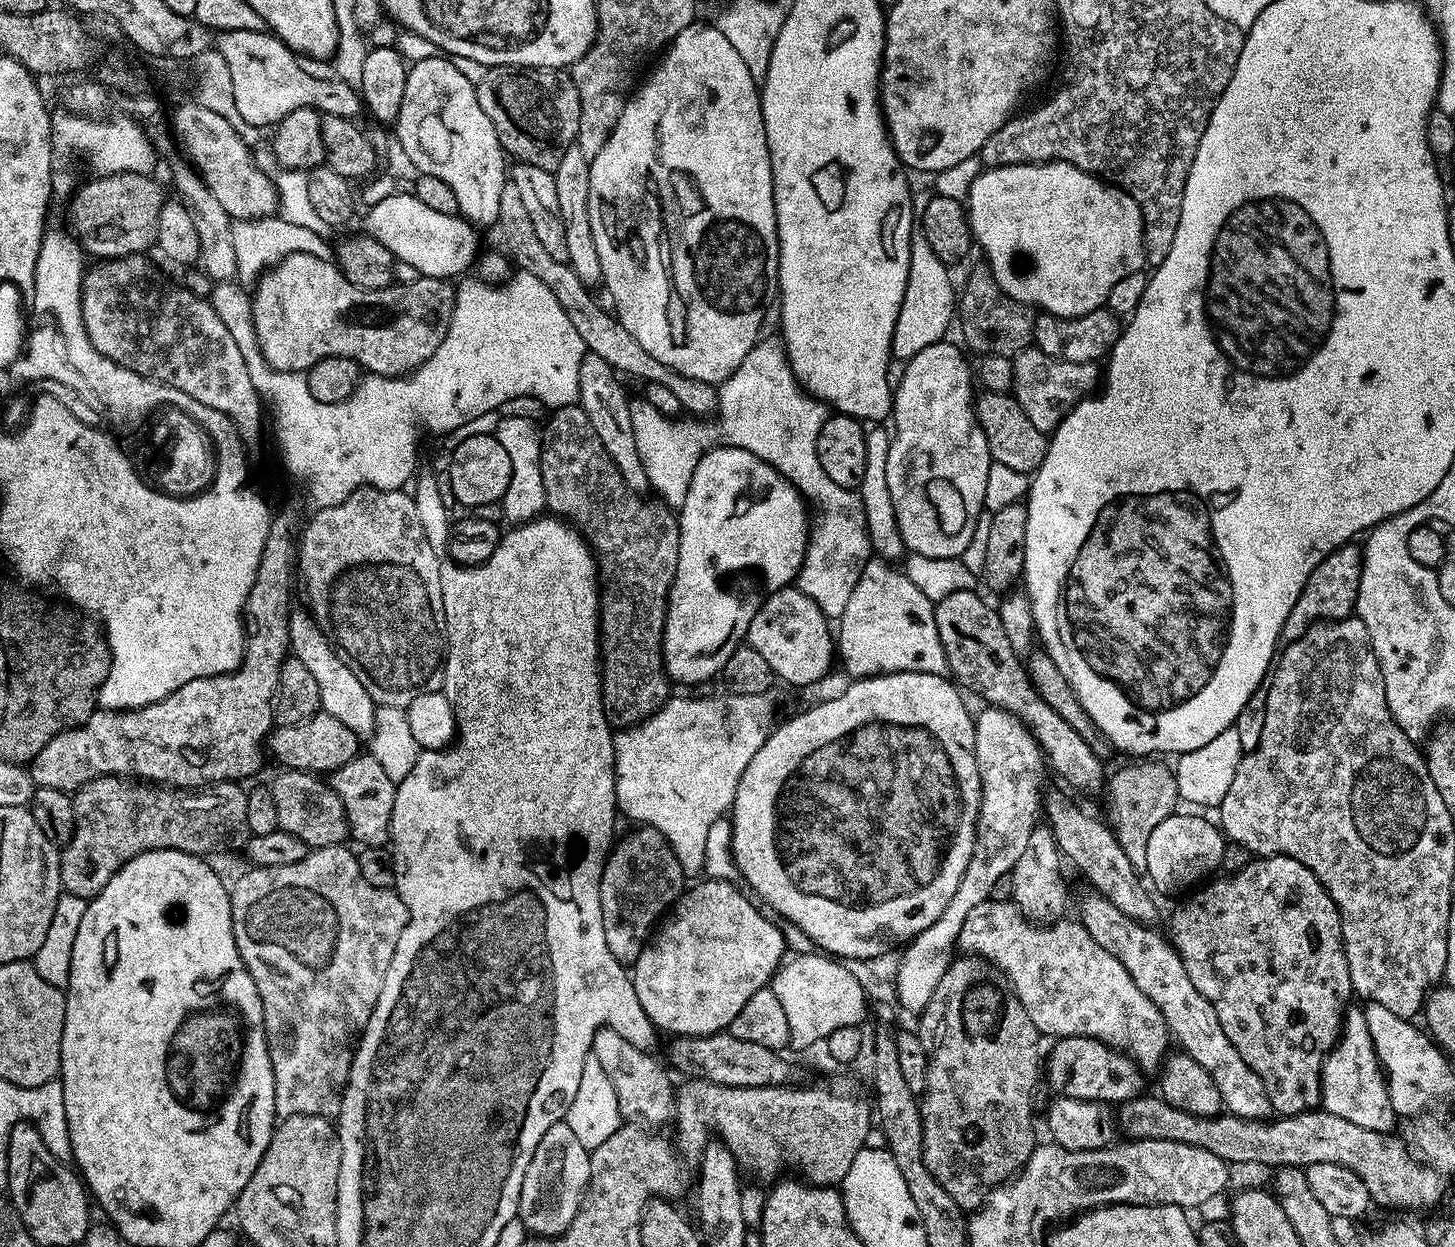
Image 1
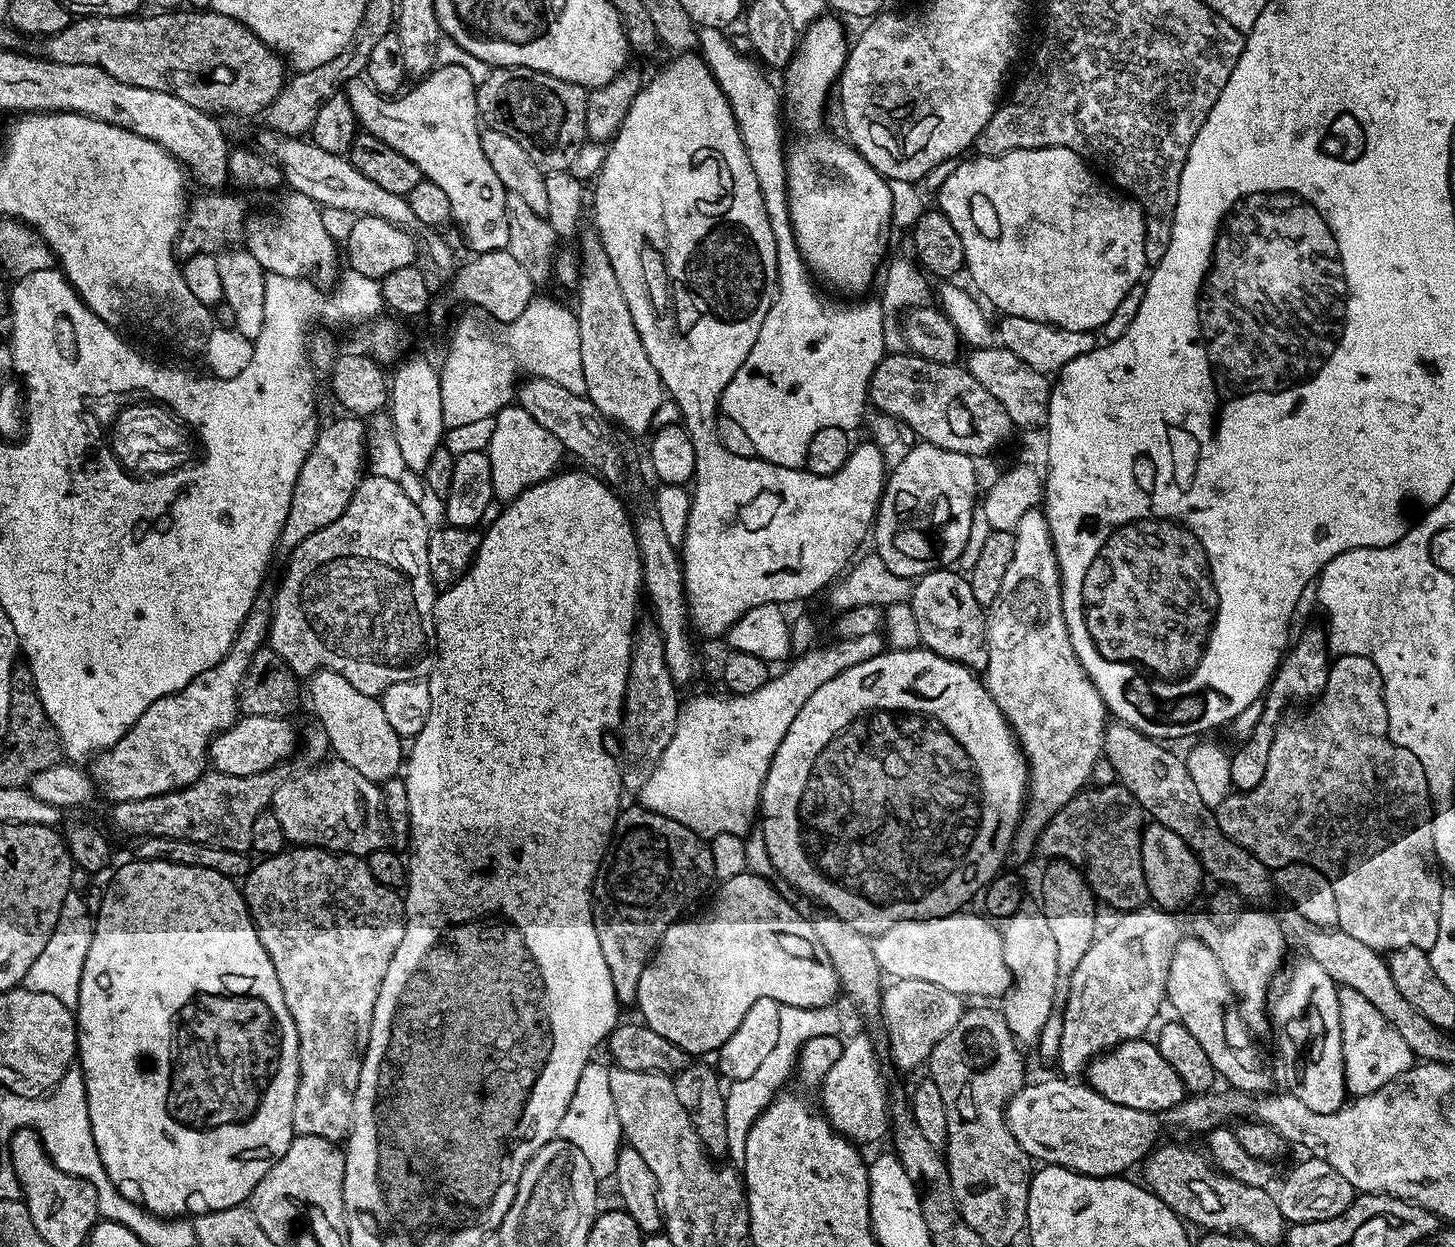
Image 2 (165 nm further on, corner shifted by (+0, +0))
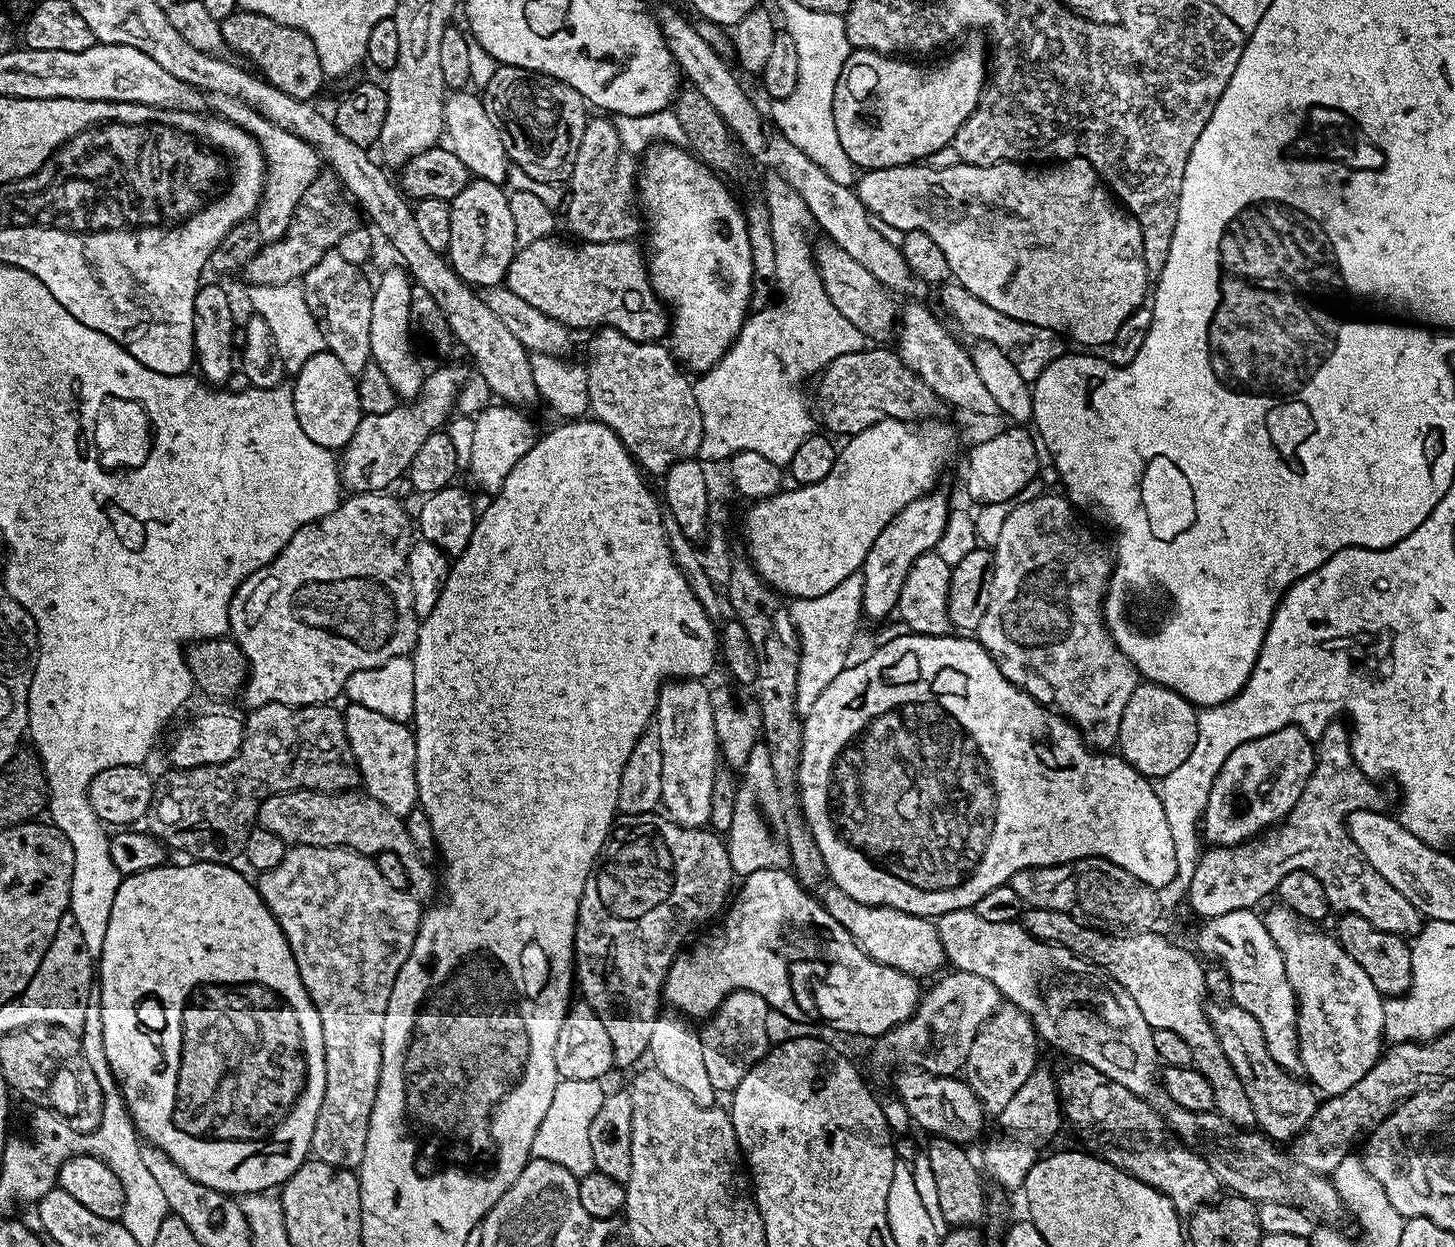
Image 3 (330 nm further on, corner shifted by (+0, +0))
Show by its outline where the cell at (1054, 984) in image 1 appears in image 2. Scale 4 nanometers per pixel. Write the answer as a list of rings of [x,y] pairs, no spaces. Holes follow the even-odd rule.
[[[961,910],[951,916],[932,916],[928,920],[903,920],[881,936],[872,940],[874,957],[878,960],[883,975],[888,978],[918,978],[922,982],[934,982],[942,990],[950,990],[962,998],[968,996],[1003,997],[1012,987],[1012,975],[1004,965],[1004,938],[1001,929],[989,917],[983,914]]]

